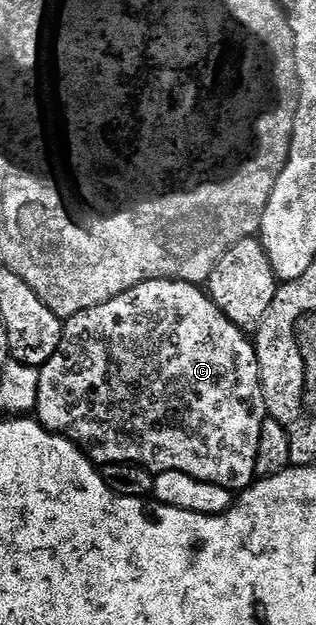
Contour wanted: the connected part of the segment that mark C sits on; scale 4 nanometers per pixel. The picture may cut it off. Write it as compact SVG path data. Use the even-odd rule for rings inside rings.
M147 278L142 284L122 292L122 296L114 296L114 300L98 304L98 308L78 312L78 316L67 319L63 327L64 335L60 338L54 356L50 356L45 366L39 367L40 383L37 388L34 417L40 425L76 443L88 455L90 461L101 467L115 462L131 462L133 466L143 466L148 472L186 472L198 480L218 484L233 492L247 490L257 481L256 457L260 454L260 437L264 434L266 411L256 348L253 339L236 327L220 311L218 304L214 304L203 285L169 278Z

